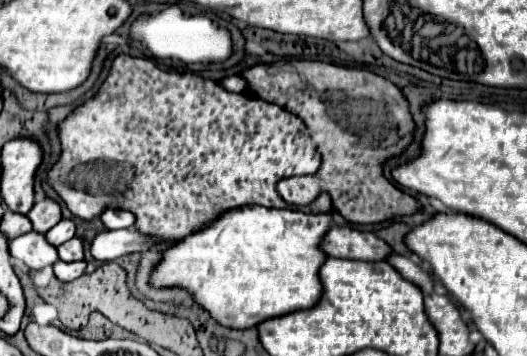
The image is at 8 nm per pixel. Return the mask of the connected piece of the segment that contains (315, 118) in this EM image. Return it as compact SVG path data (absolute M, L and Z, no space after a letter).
M281 60L277 64L257 64L253 68L247 68L241 72L241 76L247 80L249 88L247 92L263 98L267 102L283 106L287 112L297 114L305 122L305 128L309 130L309 138L313 144L317 144L317 150L321 154L321 166L317 174L294 176L278 182L276 188L279 196L293 206L309 206L321 192L327 192L333 200L333 208L349 222L355 224L377 224L391 216L399 214L411 214L419 210L419 204L409 194L395 188L383 174L379 164L399 154L413 138L413 120L407 112L407 102L389 80L369 72L369 70L349 70L343 66L319 62L319 60Z

